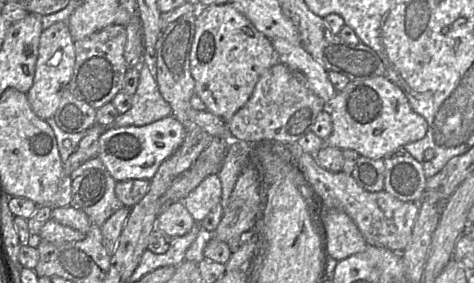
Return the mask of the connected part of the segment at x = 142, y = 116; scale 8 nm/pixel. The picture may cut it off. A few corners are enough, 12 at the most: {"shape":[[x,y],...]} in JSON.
{"shape":[[142,59],[131,108],[105,130],[145,126],[170,115]]}

